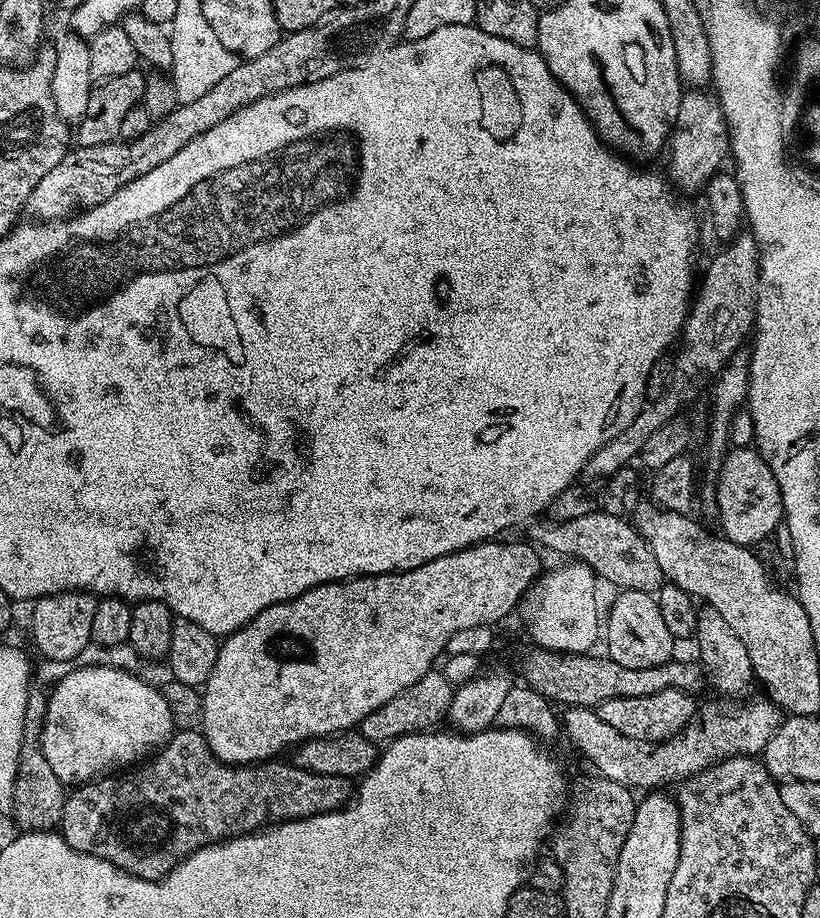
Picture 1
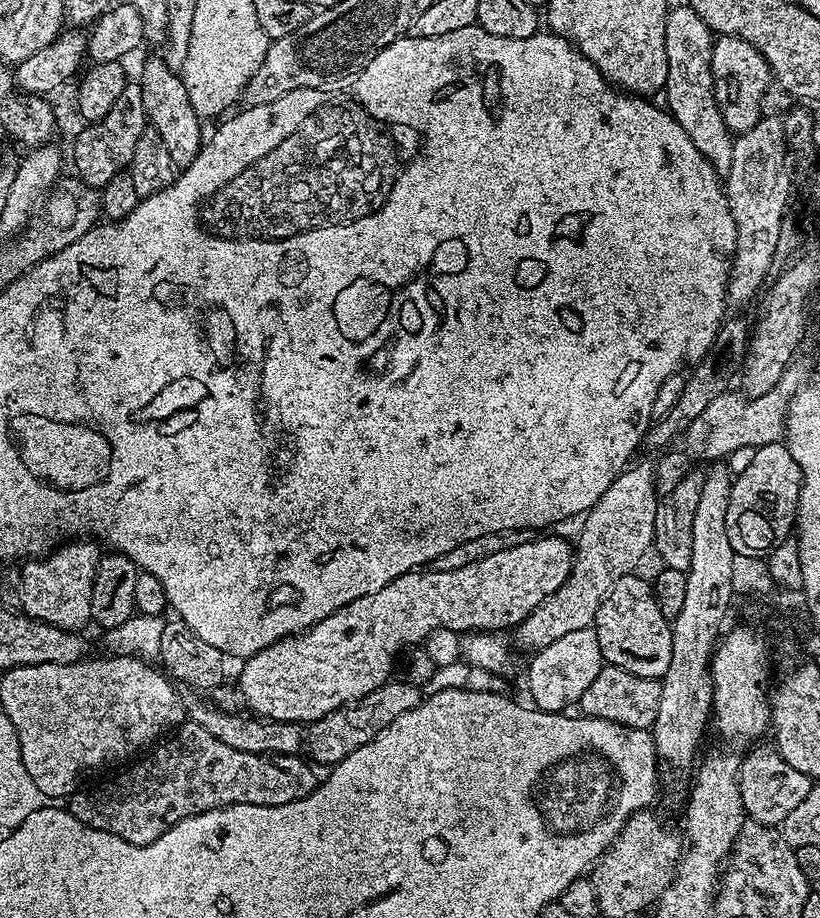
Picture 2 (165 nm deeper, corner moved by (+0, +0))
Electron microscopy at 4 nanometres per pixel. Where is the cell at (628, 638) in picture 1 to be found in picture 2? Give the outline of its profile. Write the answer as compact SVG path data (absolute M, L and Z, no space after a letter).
M640 574L614 582L602 606L598 606L594 627L605 665L651 680L660 680L666 674L672 657L672 625L658 610L651 583Z

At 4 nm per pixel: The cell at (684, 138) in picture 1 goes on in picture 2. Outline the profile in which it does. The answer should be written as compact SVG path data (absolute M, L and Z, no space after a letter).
M722 36L713 43L710 66L714 98L726 126L734 134L750 130L750 126L762 119L765 96L770 87L768 63L762 58L762 54L758 54L758 50L754 50L754 46L750 46L750 42L742 42L742 38L733 36Z

